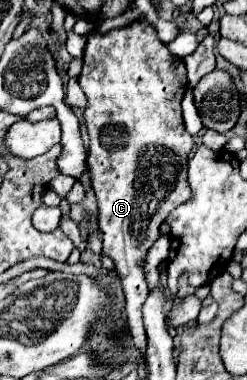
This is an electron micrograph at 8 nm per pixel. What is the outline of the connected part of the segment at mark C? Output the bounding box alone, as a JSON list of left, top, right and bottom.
[78,17,194,355]

